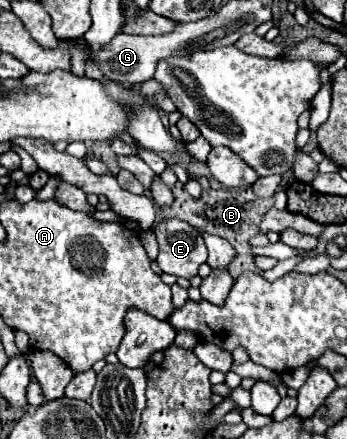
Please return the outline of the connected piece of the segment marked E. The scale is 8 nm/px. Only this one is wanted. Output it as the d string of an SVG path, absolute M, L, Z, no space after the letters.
M161 220L153 232L159 242L157 264L163 272L193 278L199 266L207 262L207 248L201 232L185 220Z

